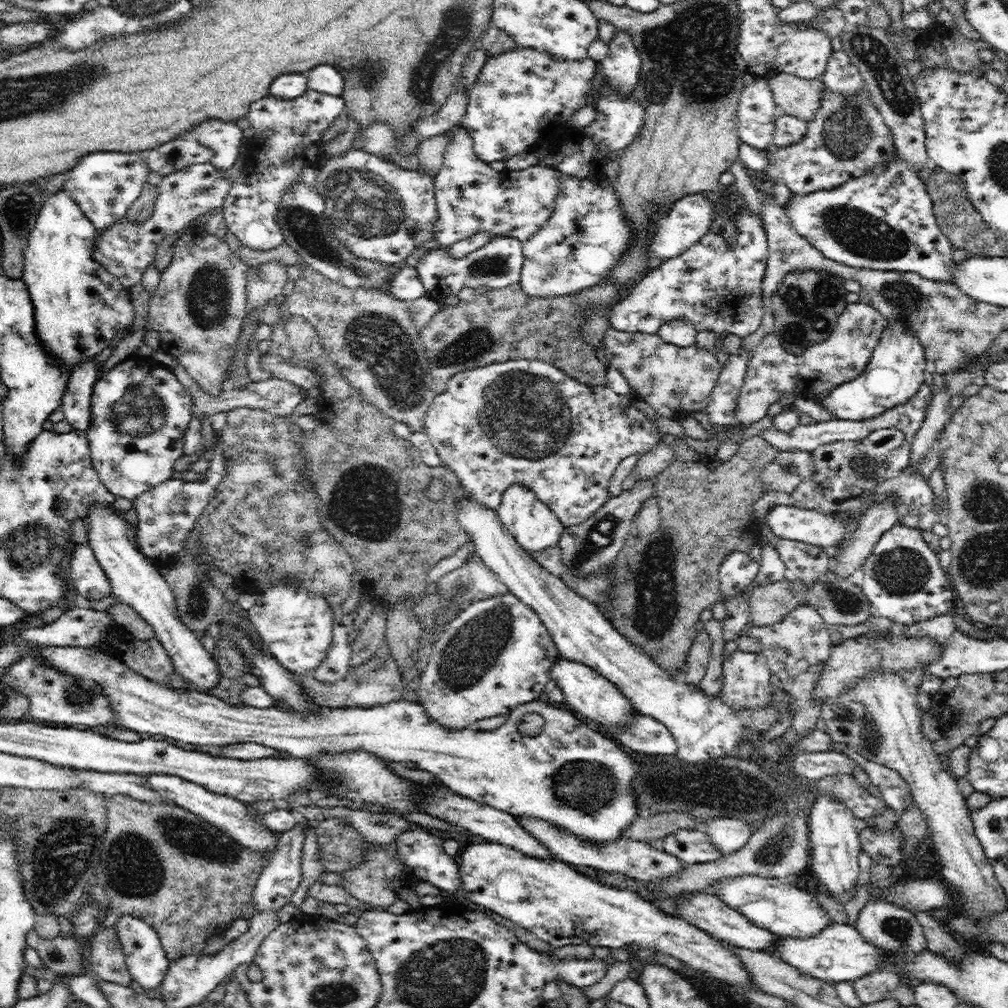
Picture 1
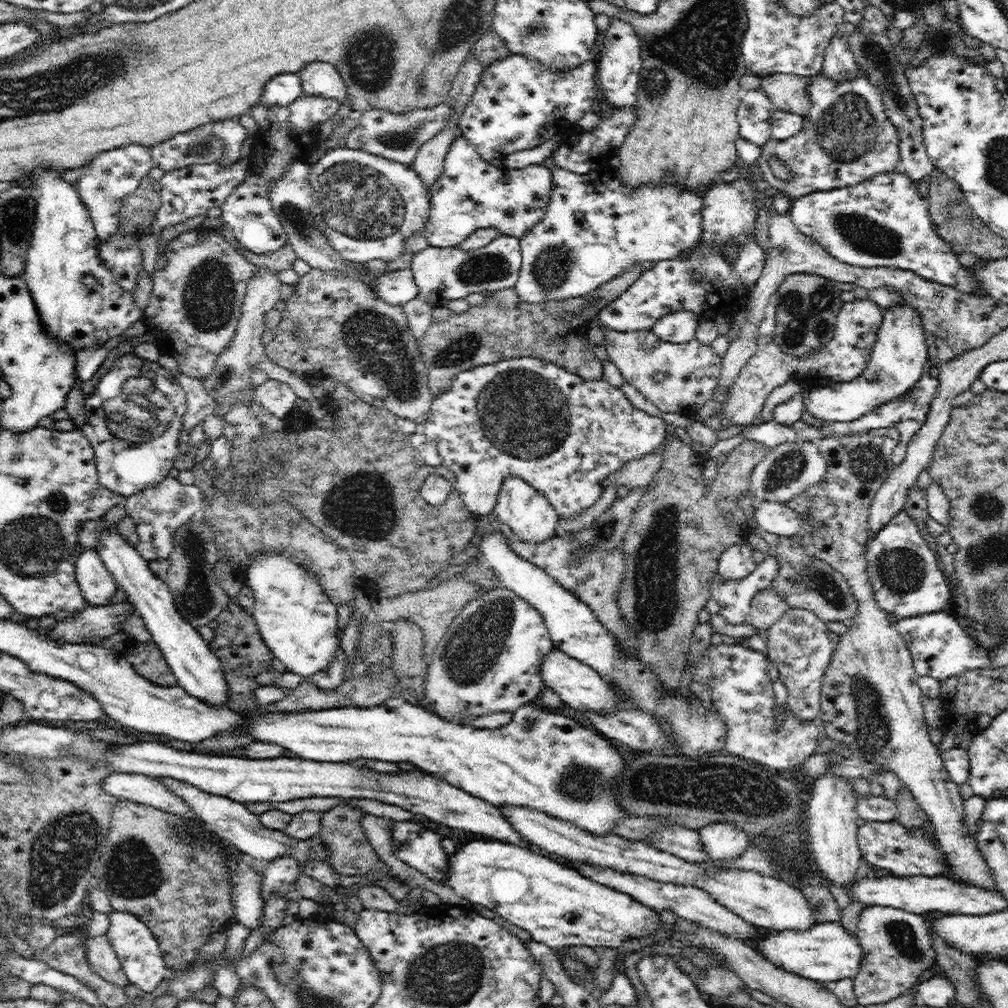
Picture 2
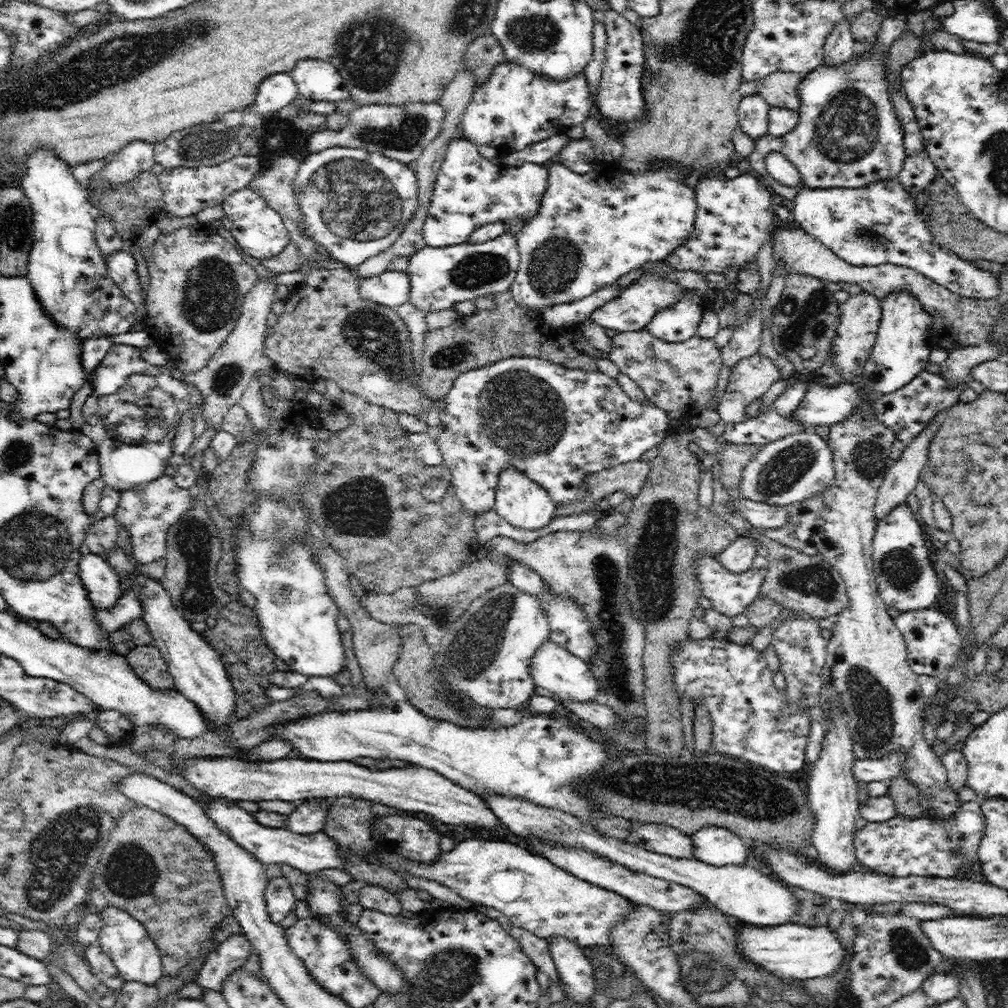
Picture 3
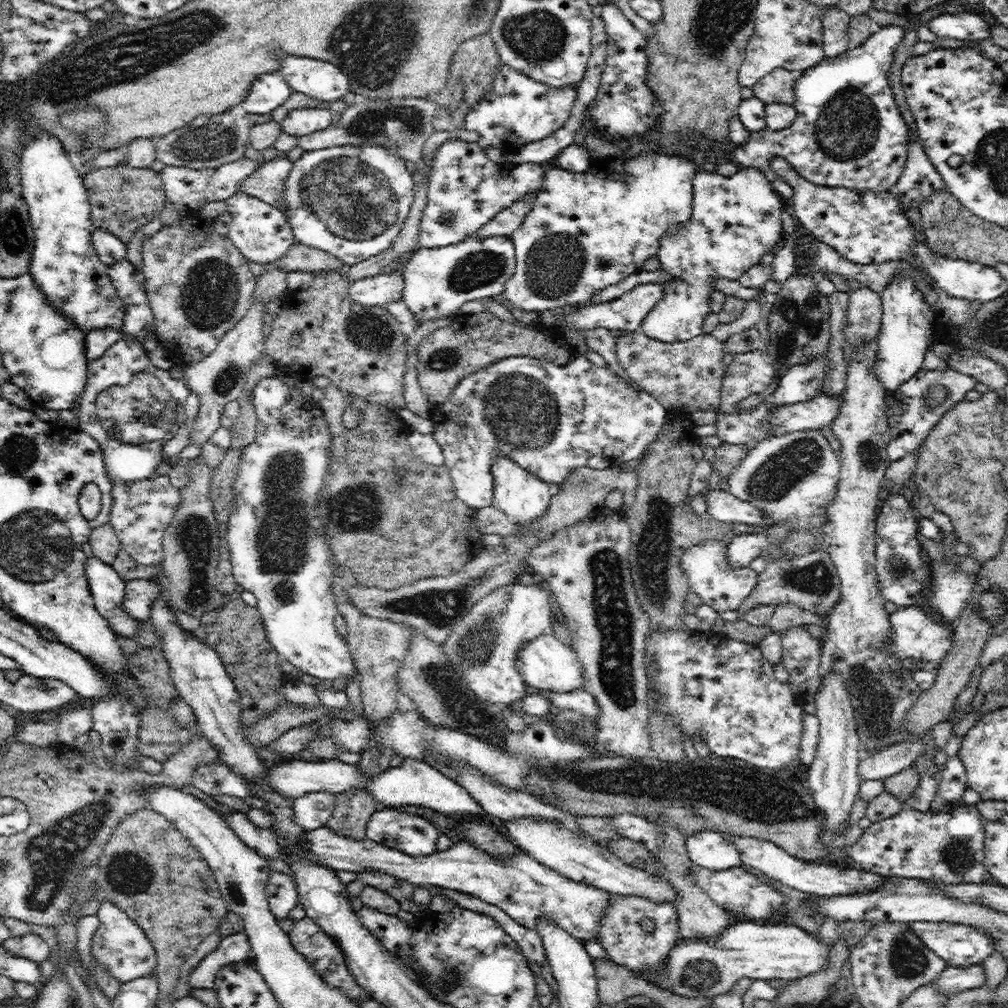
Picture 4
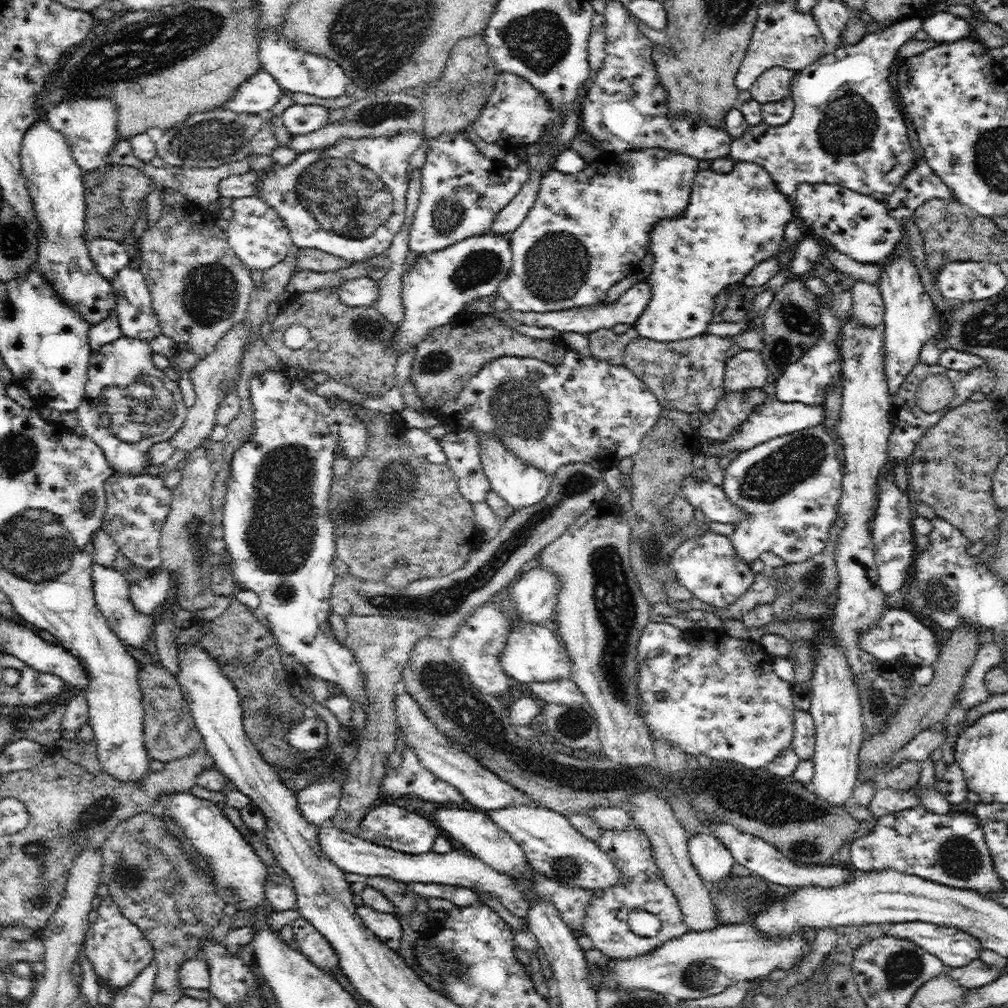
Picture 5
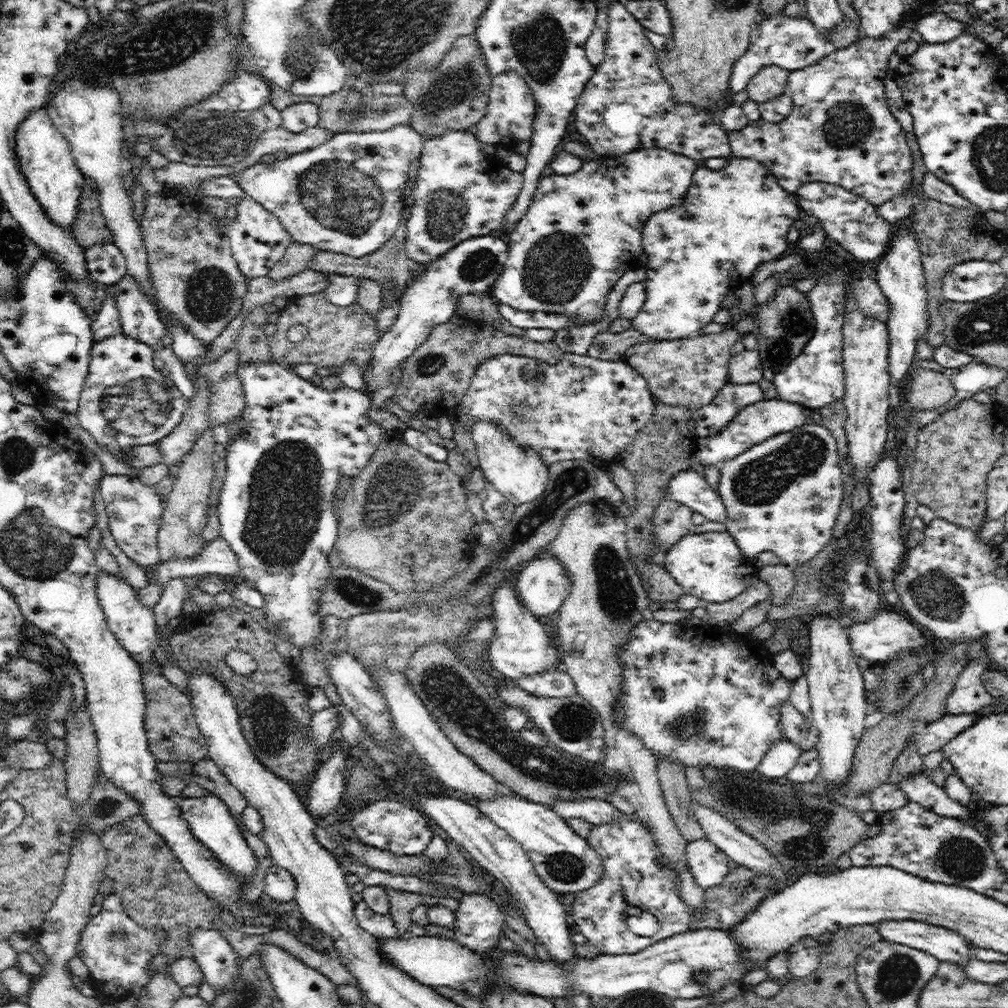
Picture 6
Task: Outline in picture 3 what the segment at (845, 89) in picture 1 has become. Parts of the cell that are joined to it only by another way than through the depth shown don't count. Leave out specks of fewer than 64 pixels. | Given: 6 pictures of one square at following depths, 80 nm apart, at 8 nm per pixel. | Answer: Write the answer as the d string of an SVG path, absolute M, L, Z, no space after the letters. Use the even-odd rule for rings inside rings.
M846 15L838 21L830 34L826 36L824 44L824 63L826 66L840 66L848 62L857 52L856 41L851 33L850 18Z

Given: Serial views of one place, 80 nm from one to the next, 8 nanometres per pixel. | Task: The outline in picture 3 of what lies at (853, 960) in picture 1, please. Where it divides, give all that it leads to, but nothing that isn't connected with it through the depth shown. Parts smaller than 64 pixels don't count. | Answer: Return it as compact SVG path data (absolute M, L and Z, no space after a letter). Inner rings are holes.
M798 923L782 924L776 927L756 927L738 924L736 927L736 943L742 949L742 957L781 979L826 978L840 970L842 960L846 958L846 949L838 941L836 931L830 927L808 927Z

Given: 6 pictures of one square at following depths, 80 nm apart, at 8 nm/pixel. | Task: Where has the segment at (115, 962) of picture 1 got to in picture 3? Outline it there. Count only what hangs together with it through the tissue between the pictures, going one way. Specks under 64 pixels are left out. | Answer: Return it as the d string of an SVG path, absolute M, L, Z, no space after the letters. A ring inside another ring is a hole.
M98 941L86 947L85 957L90 970L96 975L96 978L100 979L100 982L114 991L119 991L122 988L125 983L124 978L118 974L116 965L112 965L112 959L102 951Z

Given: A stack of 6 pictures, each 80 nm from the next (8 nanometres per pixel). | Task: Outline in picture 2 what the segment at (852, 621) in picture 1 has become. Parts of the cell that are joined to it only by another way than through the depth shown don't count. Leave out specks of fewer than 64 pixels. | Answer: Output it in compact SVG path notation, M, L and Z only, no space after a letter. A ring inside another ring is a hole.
M777 555L776 559L780 561L779 574L774 582L768 586L768 589L774 589L779 595L782 595L790 608L812 611L825 623L846 621L858 614L858 601L852 595L848 581L828 561L814 560L816 564L810 564L810 569L796 571L794 566Z

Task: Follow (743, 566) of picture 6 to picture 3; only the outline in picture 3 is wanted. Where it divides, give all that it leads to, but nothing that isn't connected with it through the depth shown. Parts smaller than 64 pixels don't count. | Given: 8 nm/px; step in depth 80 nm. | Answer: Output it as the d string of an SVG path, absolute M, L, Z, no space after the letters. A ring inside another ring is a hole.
M703 551L694 558L693 574L695 574L697 586L702 589L702 596L710 600L714 609L726 616L734 618L738 614L747 613L750 604L758 596L760 586L767 574L764 570L751 569L741 574L733 574L724 569L720 564L718 555Z

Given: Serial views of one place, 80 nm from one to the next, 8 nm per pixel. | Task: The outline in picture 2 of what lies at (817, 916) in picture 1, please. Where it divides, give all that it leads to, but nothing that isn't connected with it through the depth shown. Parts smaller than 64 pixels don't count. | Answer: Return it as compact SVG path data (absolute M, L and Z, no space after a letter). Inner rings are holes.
M498 807L502 815L512 824L523 838L542 851L558 855L573 862L588 862L596 866L613 868L618 872L627 872L636 876L645 876L660 882L672 882L679 885L696 885L710 893L727 910L738 914L743 920L763 931L806 930L815 926L812 908L808 905L800 889L772 876L762 876L752 870L730 870L708 866L705 862L688 862L678 856L657 850L644 841L626 840L611 833L598 836L586 833L576 825L550 817L528 807Z

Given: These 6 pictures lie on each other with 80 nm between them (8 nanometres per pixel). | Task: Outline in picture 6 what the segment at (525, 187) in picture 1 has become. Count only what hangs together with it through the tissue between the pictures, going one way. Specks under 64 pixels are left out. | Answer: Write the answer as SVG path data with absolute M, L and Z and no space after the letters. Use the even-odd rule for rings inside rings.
M473 130L448 131L423 142L417 177L411 185L413 205L406 224L404 249L410 259L426 266L469 238L490 235L498 229L504 230L504 217L507 210L516 202L523 187L524 177L521 172L510 170L502 158L486 157L480 144Z

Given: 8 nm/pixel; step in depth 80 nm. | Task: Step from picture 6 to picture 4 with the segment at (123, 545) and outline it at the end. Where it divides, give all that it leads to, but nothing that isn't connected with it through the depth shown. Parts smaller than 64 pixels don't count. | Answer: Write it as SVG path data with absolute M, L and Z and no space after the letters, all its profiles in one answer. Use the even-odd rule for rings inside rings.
M154 475L136 482L112 484L110 523L123 548L144 566L160 564L163 559L162 536L180 504L180 491L171 485L168 475Z

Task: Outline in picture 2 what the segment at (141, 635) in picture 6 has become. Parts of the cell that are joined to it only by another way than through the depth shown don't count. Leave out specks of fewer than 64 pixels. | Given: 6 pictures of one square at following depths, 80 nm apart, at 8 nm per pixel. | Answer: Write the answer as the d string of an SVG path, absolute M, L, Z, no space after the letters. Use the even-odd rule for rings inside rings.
M85 548L79 552L74 566L85 602L96 606L108 605L118 588L97 551Z

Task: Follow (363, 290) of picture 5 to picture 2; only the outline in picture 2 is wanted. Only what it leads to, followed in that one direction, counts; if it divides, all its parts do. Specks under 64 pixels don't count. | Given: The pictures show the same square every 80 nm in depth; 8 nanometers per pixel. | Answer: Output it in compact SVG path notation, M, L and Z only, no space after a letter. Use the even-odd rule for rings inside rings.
M412 269L386 270L372 279L368 287L381 300L393 306L403 306L419 296L418 285L414 283L414 277L412 277Z

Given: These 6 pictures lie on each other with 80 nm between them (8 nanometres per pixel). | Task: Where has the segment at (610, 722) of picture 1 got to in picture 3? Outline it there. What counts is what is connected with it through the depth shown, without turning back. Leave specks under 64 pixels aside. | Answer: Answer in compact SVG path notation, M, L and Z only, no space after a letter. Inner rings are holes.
M546 640L530 660L530 677L534 685L550 690L554 697L572 702L588 702L595 700L598 695L598 681L592 675L590 667L579 656L574 656L569 650L558 646L558 643Z

